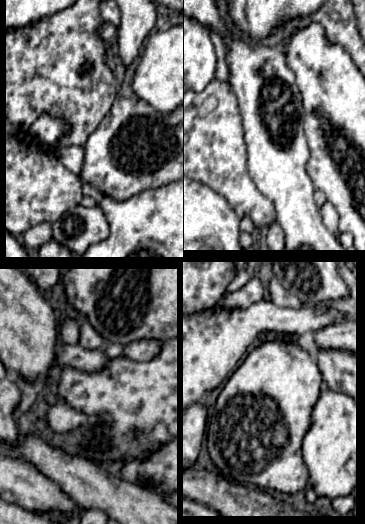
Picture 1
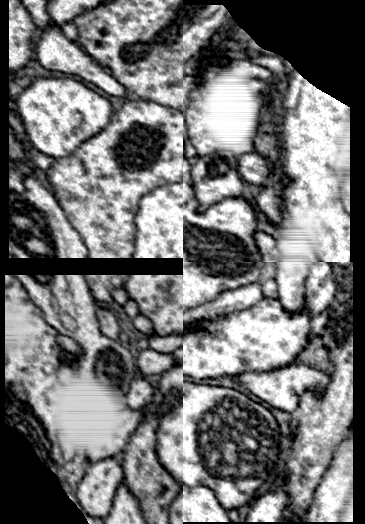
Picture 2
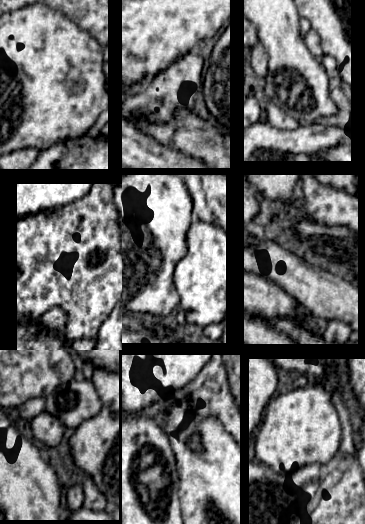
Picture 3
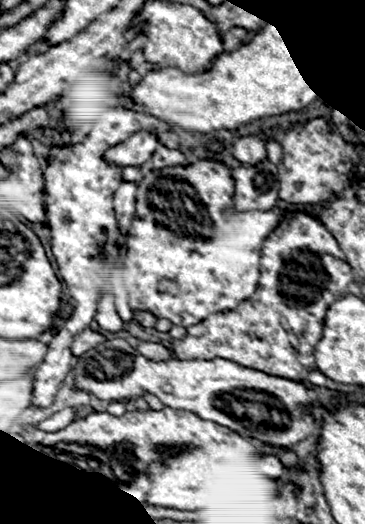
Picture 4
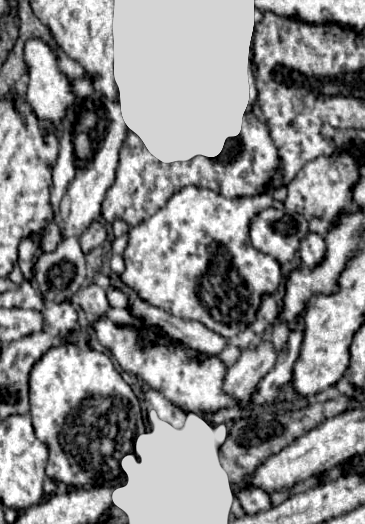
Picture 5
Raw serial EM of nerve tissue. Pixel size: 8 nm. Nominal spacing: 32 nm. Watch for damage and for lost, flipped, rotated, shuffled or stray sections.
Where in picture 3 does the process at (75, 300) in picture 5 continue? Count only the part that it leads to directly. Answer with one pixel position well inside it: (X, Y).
(248, 113)

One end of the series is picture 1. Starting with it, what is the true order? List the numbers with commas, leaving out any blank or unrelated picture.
1, 3, 4, 2, 5

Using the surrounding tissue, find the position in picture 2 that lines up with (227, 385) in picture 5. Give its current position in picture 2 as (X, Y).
(288, 315)

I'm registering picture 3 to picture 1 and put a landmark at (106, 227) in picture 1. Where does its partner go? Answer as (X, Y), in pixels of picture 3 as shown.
(97, 403)

